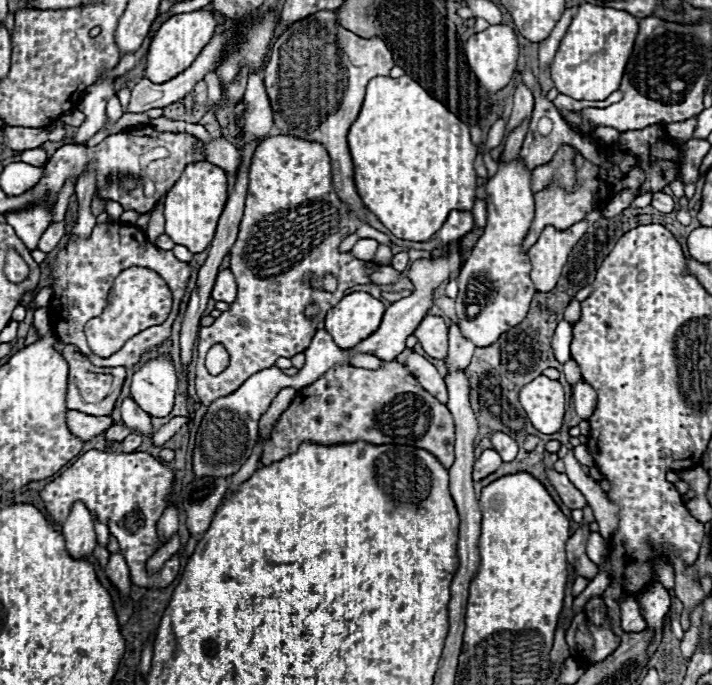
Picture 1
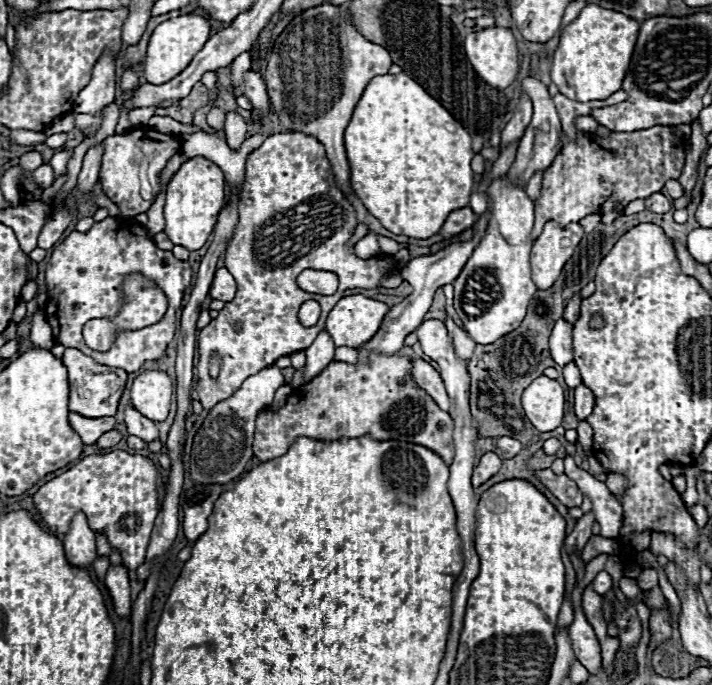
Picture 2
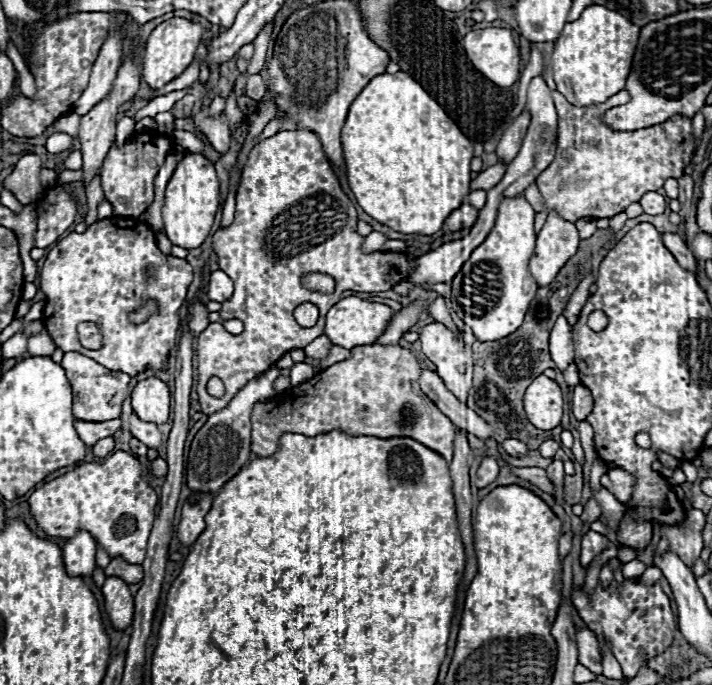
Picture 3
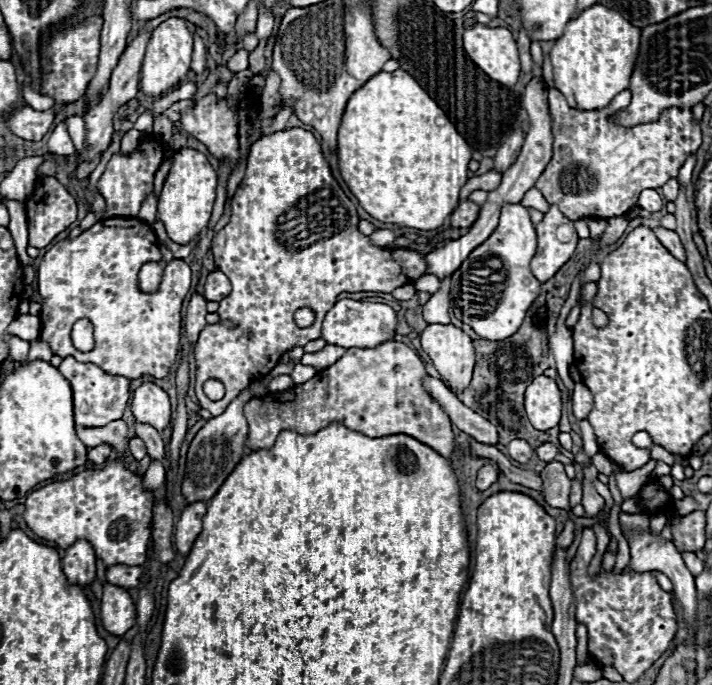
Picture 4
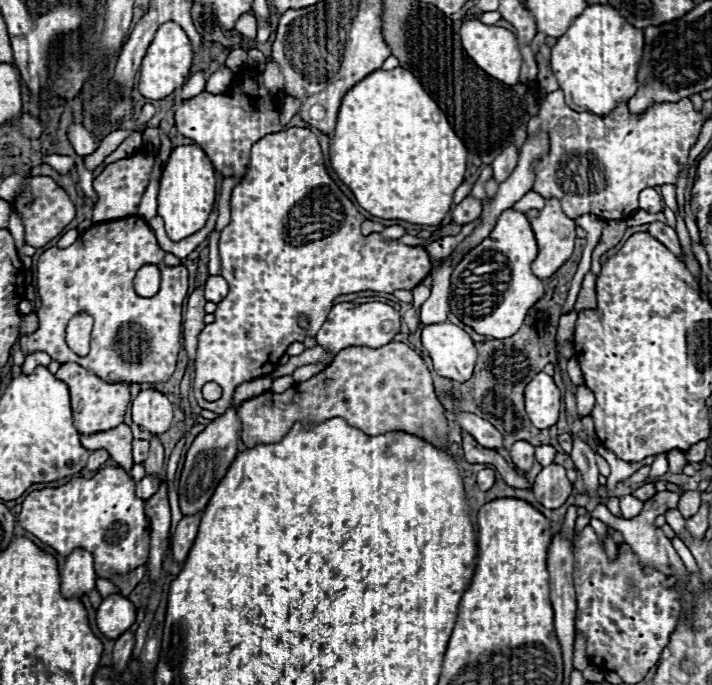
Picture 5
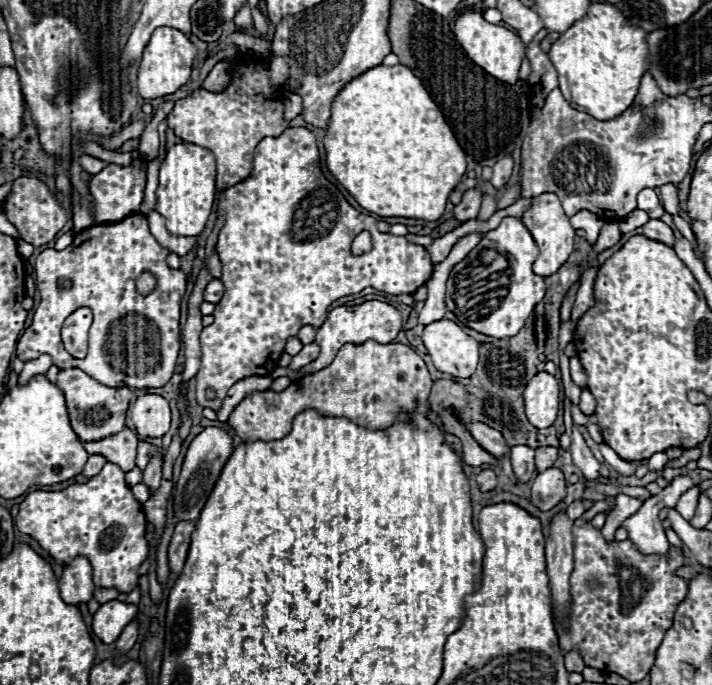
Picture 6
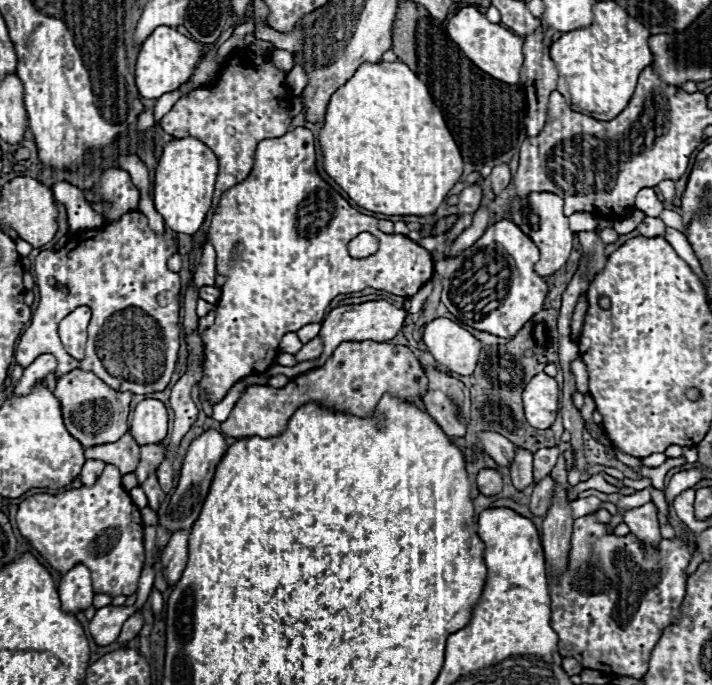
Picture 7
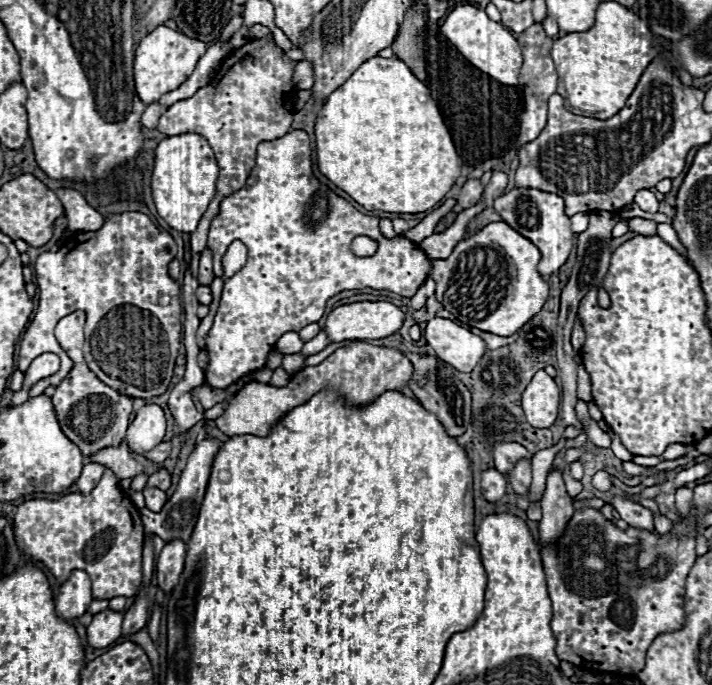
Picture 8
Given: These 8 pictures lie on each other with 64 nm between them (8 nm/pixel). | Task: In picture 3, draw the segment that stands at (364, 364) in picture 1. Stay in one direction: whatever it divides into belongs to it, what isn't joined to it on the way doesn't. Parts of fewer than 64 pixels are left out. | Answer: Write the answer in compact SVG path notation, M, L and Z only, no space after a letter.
M332 346L326 358L322 358L322 360L306 358L304 362L306 362L306 364L314 364L314 366L320 366L320 368L328 368L328 366L332 366L332 364L340 362L340 360L346 360L348 356L350 356L350 352L348 352L346 348L342 348L342 346Z

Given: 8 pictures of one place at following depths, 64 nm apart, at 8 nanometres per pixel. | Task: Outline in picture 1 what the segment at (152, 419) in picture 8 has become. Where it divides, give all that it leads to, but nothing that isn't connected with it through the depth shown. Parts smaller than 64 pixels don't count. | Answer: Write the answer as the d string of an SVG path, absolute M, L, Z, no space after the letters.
M168 358L146 362L134 376L130 396L150 416L164 418L172 412L178 388L178 370Z

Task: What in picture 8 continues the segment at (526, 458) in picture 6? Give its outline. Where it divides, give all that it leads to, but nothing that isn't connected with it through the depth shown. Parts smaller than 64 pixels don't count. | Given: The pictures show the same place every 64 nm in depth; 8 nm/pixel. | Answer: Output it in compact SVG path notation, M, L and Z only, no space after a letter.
M528 460L518 462L518 464L514 466L514 470L510 472L510 486L514 488L514 492L516 492L518 496L528 494L530 480L532 480L532 474L530 474L530 462L528 462Z

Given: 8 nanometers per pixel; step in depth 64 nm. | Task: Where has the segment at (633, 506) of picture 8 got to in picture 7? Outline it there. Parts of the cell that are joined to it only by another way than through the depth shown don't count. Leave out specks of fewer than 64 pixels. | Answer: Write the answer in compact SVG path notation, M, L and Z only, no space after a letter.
M652 502L640 506L640 508L630 508L622 514L622 520L630 526L630 532L640 536L640 540L648 540L650 544L656 544L656 540L662 540L658 520L656 520L656 508Z

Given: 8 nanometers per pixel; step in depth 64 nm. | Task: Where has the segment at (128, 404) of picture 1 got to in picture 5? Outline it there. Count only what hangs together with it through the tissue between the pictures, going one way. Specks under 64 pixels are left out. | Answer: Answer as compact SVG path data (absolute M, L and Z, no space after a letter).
M150 434L150 436L152 436L150 438L150 452L148 452L148 460L146 460L144 468L146 468L146 474L162 478L162 474L166 474L164 450L162 450L162 444L158 442L158 438L154 434Z

